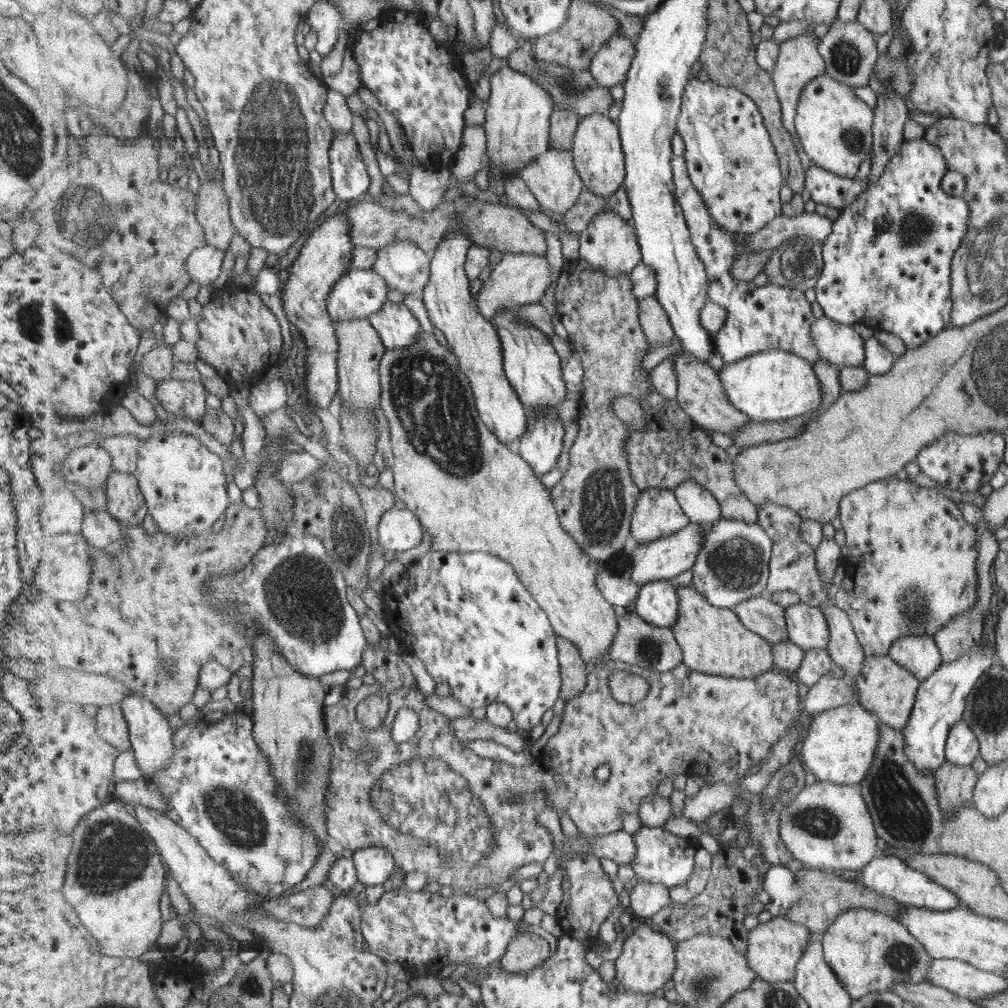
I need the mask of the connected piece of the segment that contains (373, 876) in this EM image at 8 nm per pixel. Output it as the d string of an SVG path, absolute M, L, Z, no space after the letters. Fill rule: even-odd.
M369 847L355 851L354 863L358 871L358 881L366 885L383 884L389 880L397 861L393 853L385 847Z

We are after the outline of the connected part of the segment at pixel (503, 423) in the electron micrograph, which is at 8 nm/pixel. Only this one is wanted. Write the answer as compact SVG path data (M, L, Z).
M465 226L447 228L443 244L439 244L436 253L432 255L430 282L422 295L429 319L444 333L455 357L459 358L461 370L466 372L467 378L471 380L479 416L500 441L511 444L527 434L530 426L529 409L523 405L506 375L503 342L495 324L483 317L476 298L471 294L470 277L466 274L466 261L471 246L474 246L474 241L465 232Z

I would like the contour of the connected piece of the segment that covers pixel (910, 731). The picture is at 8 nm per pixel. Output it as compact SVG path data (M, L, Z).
M979 640L979 644L971 652L959 656L953 662L941 664L933 674L920 682L910 718L907 719L906 726L899 731L905 737L905 755L920 774L934 774L946 762L945 745L950 728L962 719L966 699L969 698L974 683L978 682L979 676L990 670L991 665L998 663L997 658L997 650L985 646Z

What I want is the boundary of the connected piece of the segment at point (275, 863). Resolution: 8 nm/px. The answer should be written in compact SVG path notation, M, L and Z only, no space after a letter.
M225 713L220 721L212 724L203 720L186 724L175 732L174 742L174 760L165 771L153 776L155 787L163 791L172 807L165 813L166 816L189 831L211 858L225 865L239 885L255 890L263 900L274 900L301 884L317 864L324 846L319 835L307 823L296 820L287 791L281 789L279 780L272 774L268 757L255 740L254 718Z

